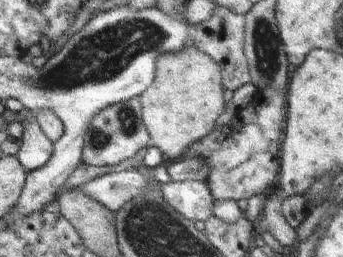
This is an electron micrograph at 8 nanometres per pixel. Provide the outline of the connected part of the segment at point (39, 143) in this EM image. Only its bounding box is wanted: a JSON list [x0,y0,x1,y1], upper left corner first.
[16,109,53,170]

